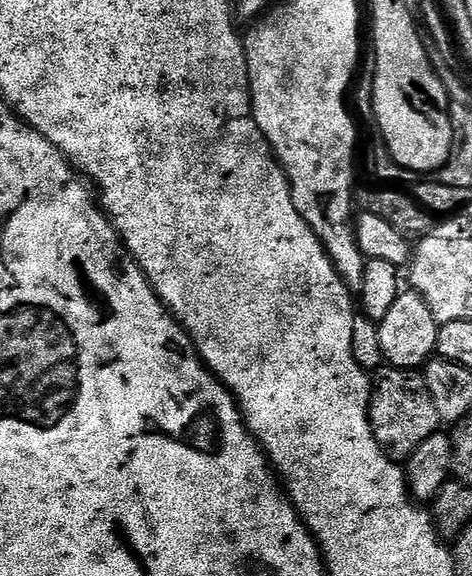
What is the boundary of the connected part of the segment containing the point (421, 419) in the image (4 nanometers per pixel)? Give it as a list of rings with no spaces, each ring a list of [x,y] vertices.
[[[383,367],[372,384],[370,425],[380,446],[394,458],[409,458],[420,442],[432,438],[432,434],[439,431],[440,417],[425,375],[408,368]]]

